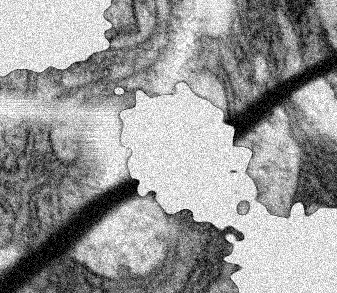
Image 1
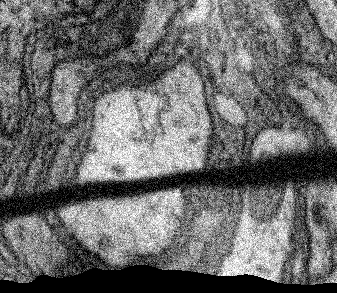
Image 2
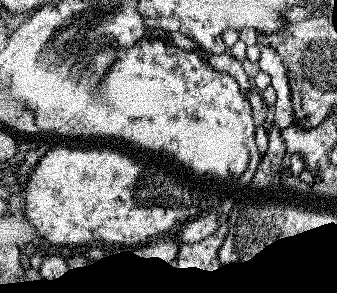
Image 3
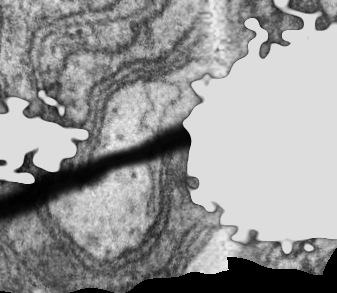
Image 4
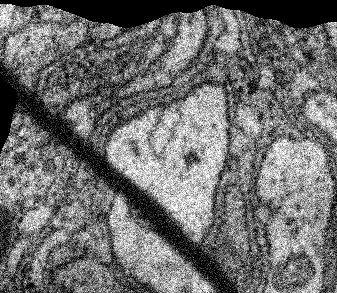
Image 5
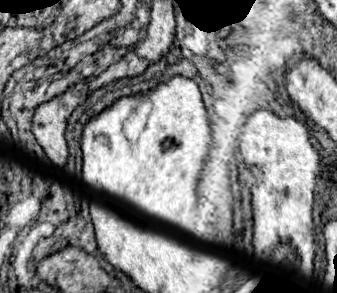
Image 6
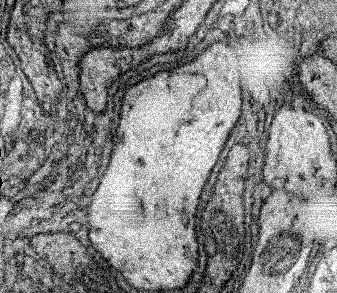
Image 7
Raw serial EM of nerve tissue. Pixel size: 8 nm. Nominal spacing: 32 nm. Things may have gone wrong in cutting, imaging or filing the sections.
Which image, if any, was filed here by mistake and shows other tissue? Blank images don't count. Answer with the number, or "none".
3

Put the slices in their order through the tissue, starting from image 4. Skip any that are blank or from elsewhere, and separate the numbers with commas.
4, 7, 2, 1, 5, 6

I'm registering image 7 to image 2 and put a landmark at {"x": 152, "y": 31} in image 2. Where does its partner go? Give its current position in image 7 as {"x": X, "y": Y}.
{"x": 195, "y": 19}

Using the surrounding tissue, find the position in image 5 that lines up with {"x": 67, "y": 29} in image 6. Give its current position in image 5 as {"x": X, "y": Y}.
{"x": 91, "y": 32}

